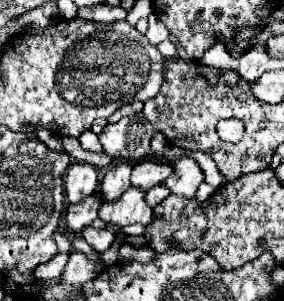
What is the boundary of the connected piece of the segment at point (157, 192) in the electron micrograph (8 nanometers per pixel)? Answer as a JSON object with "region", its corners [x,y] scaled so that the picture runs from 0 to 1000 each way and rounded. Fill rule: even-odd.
{"region":[[[563,611],[563,618],[542,618],[528,638],[514,638],[514,671],[521,678],[535,678],[535,691],[549,684],[549,678],[563,678],[577,658],[592,658],[606,638],[592,638],[592,625],[577,625],[577,611]]]}

